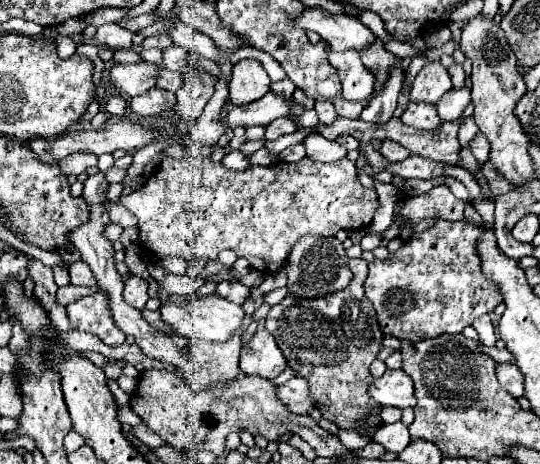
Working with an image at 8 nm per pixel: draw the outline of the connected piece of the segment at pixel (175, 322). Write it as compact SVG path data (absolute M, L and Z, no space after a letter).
M210 294L206 298L196 298L194 302L190 302L188 308L180 308L170 300L166 300L160 312L162 312L162 320L168 322L178 334L186 334L190 338L200 338L210 342L228 342L234 336L234 332L242 328L242 320L246 316L242 306L234 306L232 302L226 302L216 294Z

